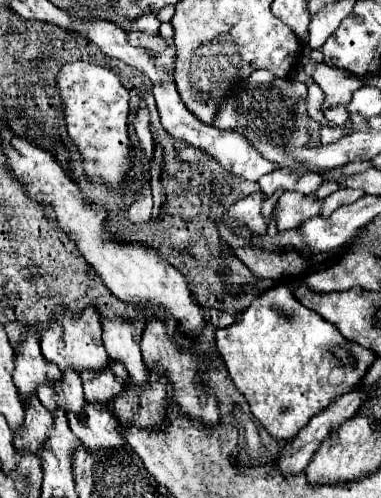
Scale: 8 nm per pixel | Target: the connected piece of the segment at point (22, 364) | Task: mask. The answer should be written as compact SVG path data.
M30 331L16 353L14 369L14 383L18 387L20 397L24 399L24 405L28 405L30 397L36 395L40 385L54 385L60 379L60 369L56 369L56 365L46 365L40 353L40 339L34 331Z

